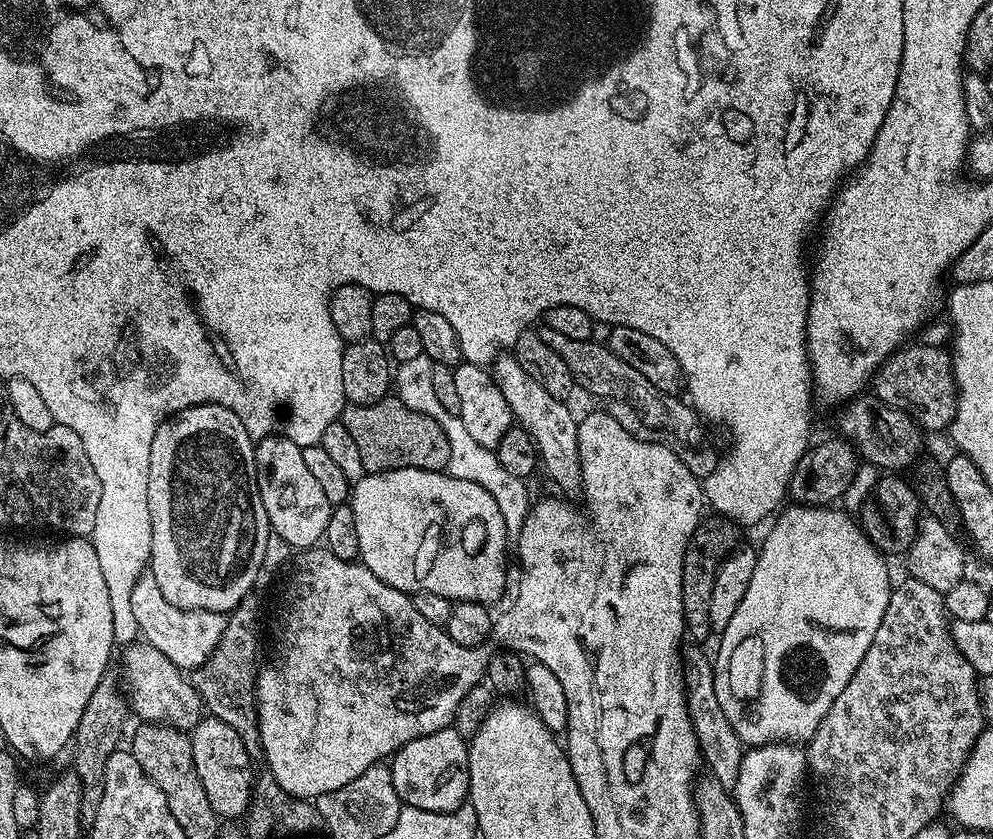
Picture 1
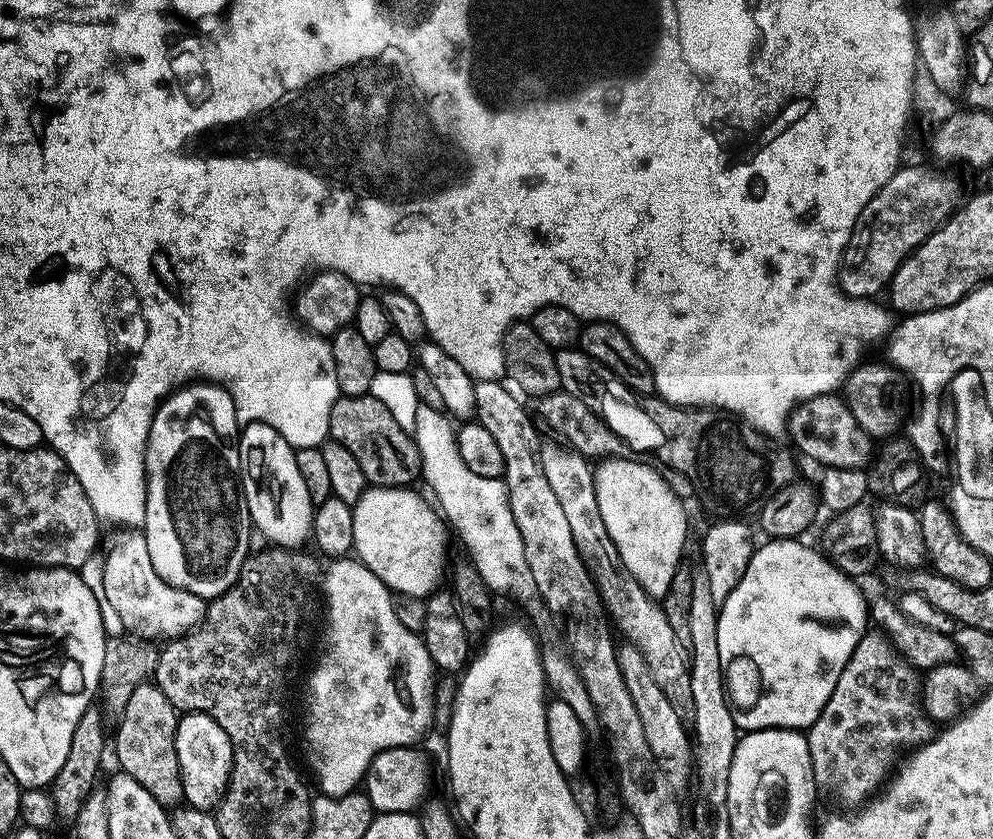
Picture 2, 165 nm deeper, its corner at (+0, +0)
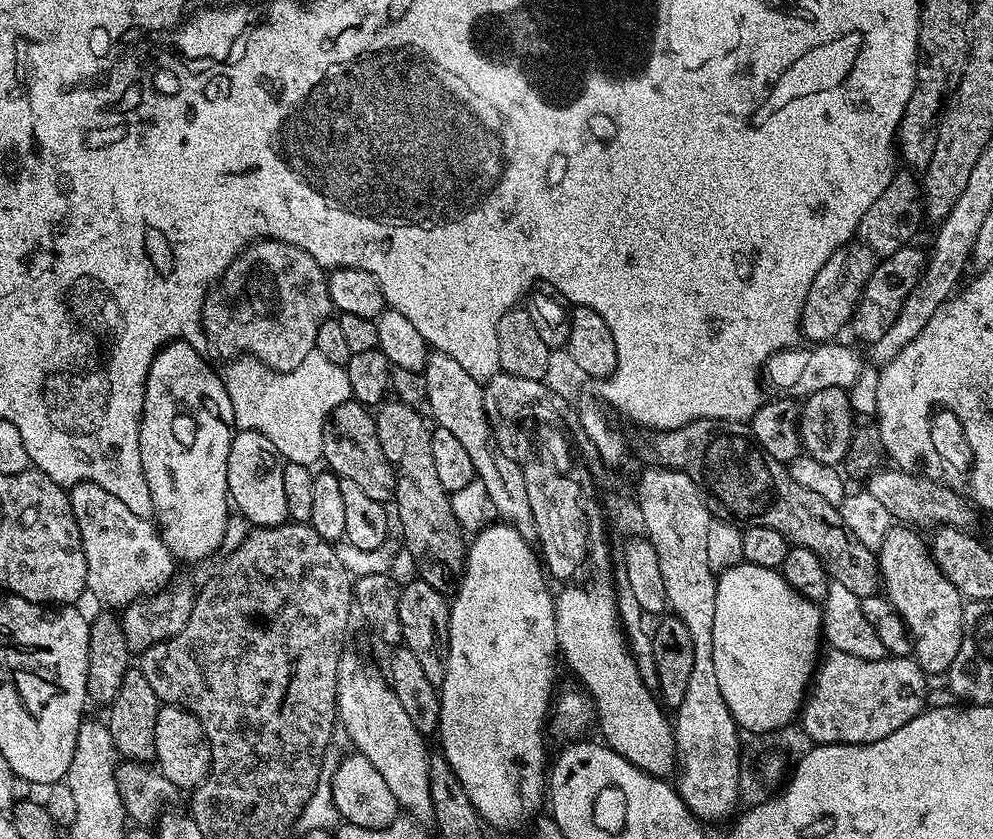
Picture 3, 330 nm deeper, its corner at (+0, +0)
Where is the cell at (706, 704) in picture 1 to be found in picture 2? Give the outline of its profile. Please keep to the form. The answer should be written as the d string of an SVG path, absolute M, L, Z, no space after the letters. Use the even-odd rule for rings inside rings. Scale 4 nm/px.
M554 448L539 449L538 455L542 474L546 474L546 482L550 482L550 490L554 490L562 511L566 514L570 534L574 534L574 546L580 552L598 587L599 597L607 613L614 616L615 627L625 635L646 658L646 666L650 666L650 674L654 674L654 682L662 689L662 694L670 701L670 706L681 710L690 710L694 706L694 698L690 694L689 653L678 642L670 622L666 622L663 603L656 604L653 597L630 574L628 564L622 562L622 554L618 546L614 546L614 538L610 538L610 530L606 530L606 522L602 522L602 510L598 510L598 494L593 467L587 459L575 453L564 453Z

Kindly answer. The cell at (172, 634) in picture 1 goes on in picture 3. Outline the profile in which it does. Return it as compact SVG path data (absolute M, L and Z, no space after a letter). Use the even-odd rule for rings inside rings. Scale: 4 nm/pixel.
M94 482L71 485L70 499L86 554L89 593L93 592L102 603L123 610L135 600L168 587L173 579L174 557L160 536L159 527L149 517L148 521L147 515L130 510L126 502Z

